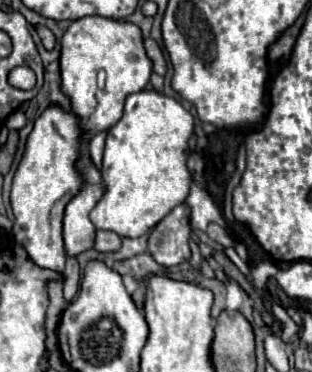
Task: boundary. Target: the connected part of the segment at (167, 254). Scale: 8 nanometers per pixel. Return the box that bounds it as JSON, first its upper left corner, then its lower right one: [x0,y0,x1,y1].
[148,206,190,266]

